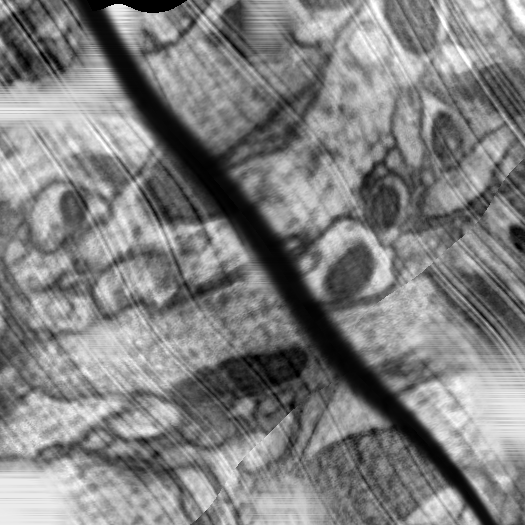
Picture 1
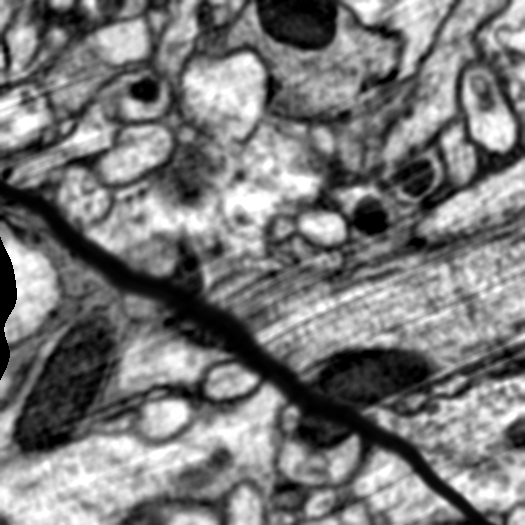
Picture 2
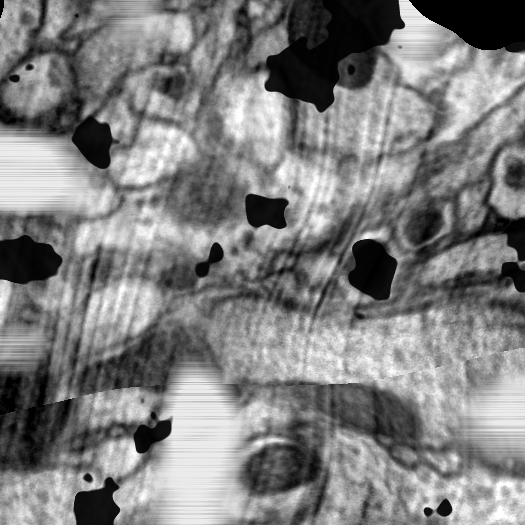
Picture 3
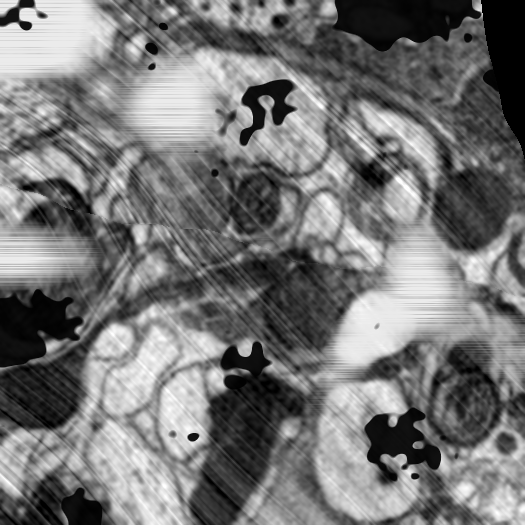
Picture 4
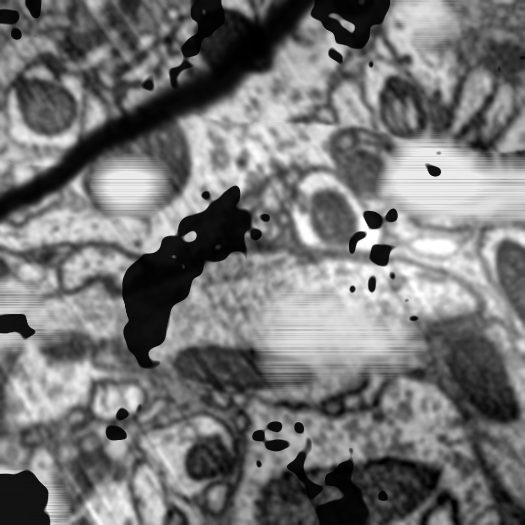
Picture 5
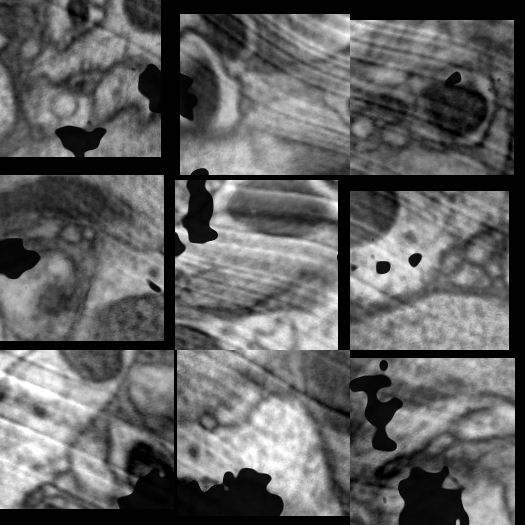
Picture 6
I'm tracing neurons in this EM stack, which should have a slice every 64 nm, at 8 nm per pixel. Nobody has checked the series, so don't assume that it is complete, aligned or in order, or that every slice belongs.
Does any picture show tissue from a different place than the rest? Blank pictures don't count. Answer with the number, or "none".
4

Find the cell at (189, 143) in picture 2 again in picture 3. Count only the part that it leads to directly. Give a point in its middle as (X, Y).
(211, 142)

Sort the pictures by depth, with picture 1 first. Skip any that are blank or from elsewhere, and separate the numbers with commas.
1, 6, 5, 3, 2

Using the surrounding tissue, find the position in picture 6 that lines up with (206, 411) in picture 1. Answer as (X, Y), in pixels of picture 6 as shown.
(9, 227)

